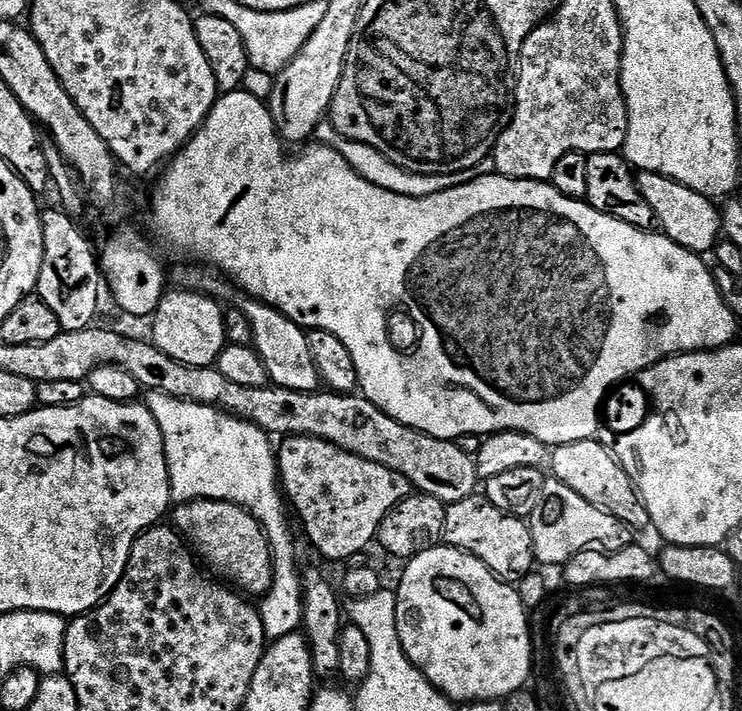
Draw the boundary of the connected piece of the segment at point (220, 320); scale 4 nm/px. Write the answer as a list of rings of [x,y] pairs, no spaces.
[[[199,290],[183,291],[165,291],[164,297],[160,299],[160,304],[150,317],[150,323],[152,323],[151,343],[155,344],[158,350],[162,350],[162,354],[170,354],[170,358],[174,358],[186,366],[211,368],[226,346],[225,309],[219,308],[216,305],[219,303],[213,297]]]

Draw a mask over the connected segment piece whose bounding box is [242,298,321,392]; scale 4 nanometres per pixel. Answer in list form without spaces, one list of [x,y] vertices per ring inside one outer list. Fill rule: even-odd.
[[[245,299],[242,311],[252,327],[251,347],[255,348],[266,370],[268,379],[275,387],[299,392],[314,392],[321,387],[320,376],[316,373],[314,358],[310,354],[308,332],[290,318],[286,318],[271,304],[262,300]]]

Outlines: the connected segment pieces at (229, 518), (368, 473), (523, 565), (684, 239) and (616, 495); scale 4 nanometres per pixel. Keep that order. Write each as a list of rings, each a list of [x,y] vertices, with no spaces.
[[[191,500],[185,504],[177,503],[170,520],[176,531],[183,536],[185,544],[198,557],[199,563],[213,577],[219,578],[225,585],[231,586],[249,597],[256,596],[252,598],[263,597],[267,592],[272,584],[272,551],[268,545],[264,528],[246,509],[225,500]]]
[[[289,436],[279,441],[278,480],[287,503],[296,507],[309,542],[328,560],[348,560],[358,555],[371,540],[373,543],[384,515],[410,494],[408,479],[402,474],[309,436]]]
[[[473,494],[466,497],[462,502],[447,505],[443,543],[447,547],[457,548],[474,558],[478,558],[478,562],[485,564],[499,580],[505,582],[520,581],[529,572],[533,571],[534,565],[537,563],[532,531],[528,529],[527,519],[511,516],[502,510],[498,510],[498,506],[494,506],[488,500],[488,497],[483,494]]]
[[[640,172],[636,185],[650,206],[655,223],[663,235],[670,237],[678,246],[697,254],[711,253],[722,236],[722,212],[715,208],[713,197],[703,196],[662,174]]]
[[[599,439],[555,445],[550,452],[550,468],[551,464],[551,475],[555,480],[570,486],[570,490],[586,498],[590,506],[598,506],[598,510],[606,510],[606,514],[614,514],[614,518],[618,518],[627,528],[633,530],[644,527],[647,529],[651,525],[650,514],[640,501],[630,474],[626,474],[624,467],[616,461],[615,454],[605,444],[601,444]]]

